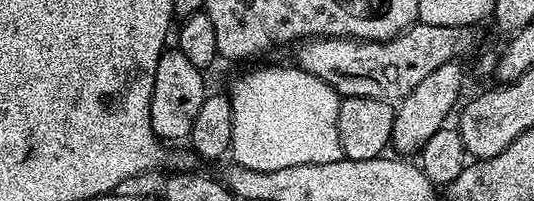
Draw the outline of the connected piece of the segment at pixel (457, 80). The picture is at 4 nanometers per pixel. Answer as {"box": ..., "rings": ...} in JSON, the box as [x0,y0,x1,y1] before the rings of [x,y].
{"box":[390,61,464,157],"rings":[[[453,61],[434,69],[430,77],[425,77],[415,89],[410,89],[410,93],[404,99],[399,100],[390,144],[393,152],[404,157],[415,156],[426,145],[426,141],[430,141],[430,137],[434,137],[434,133],[438,133],[438,129],[449,122],[448,114],[452,110],[455,112],[461,102],[460,90],[464,87],[464,65],[463,62]]]}

